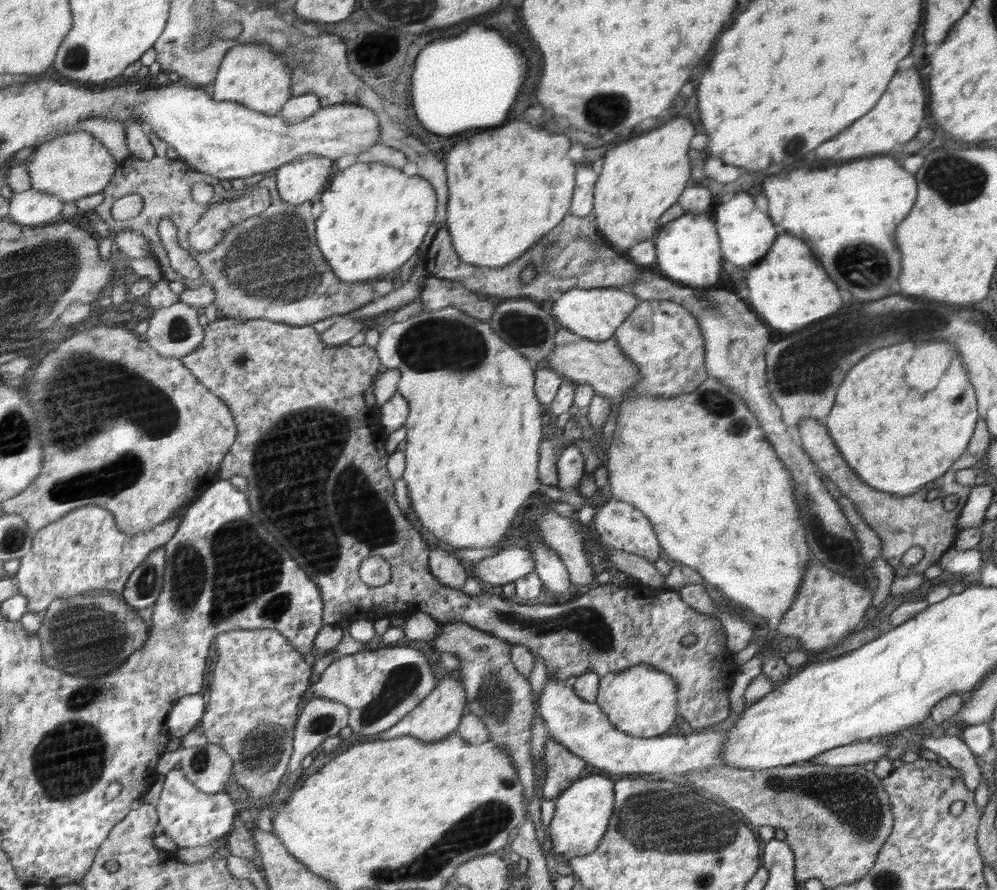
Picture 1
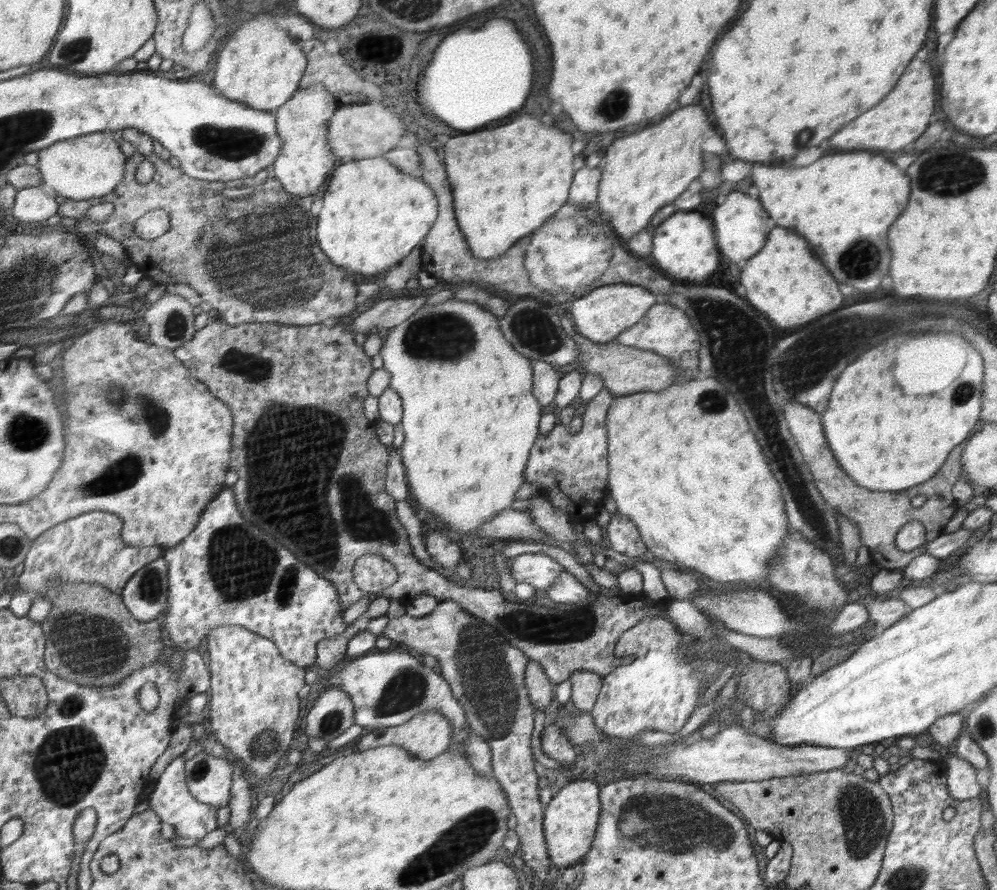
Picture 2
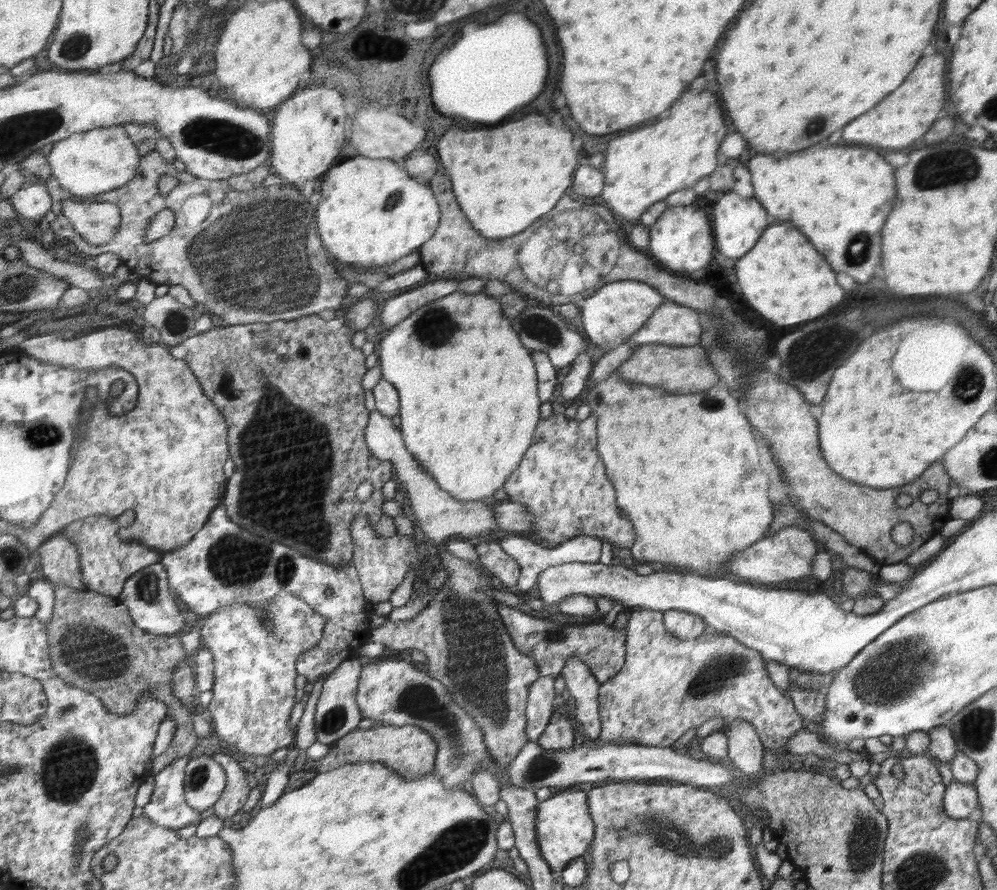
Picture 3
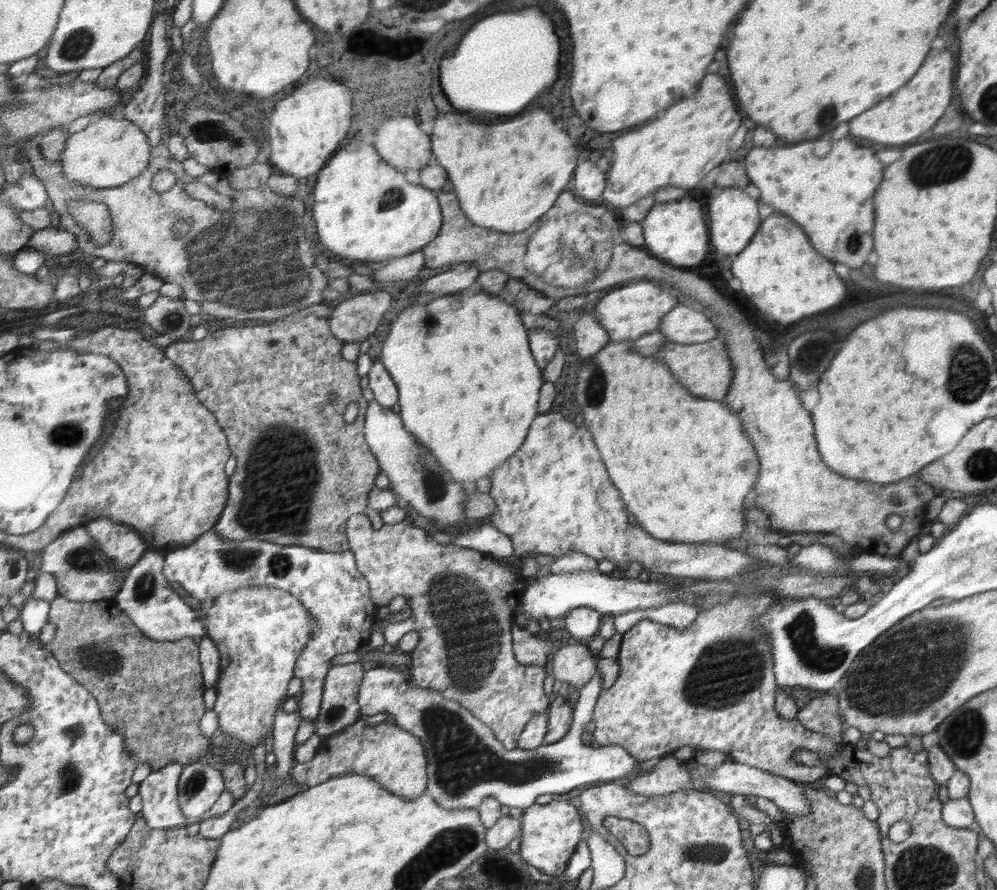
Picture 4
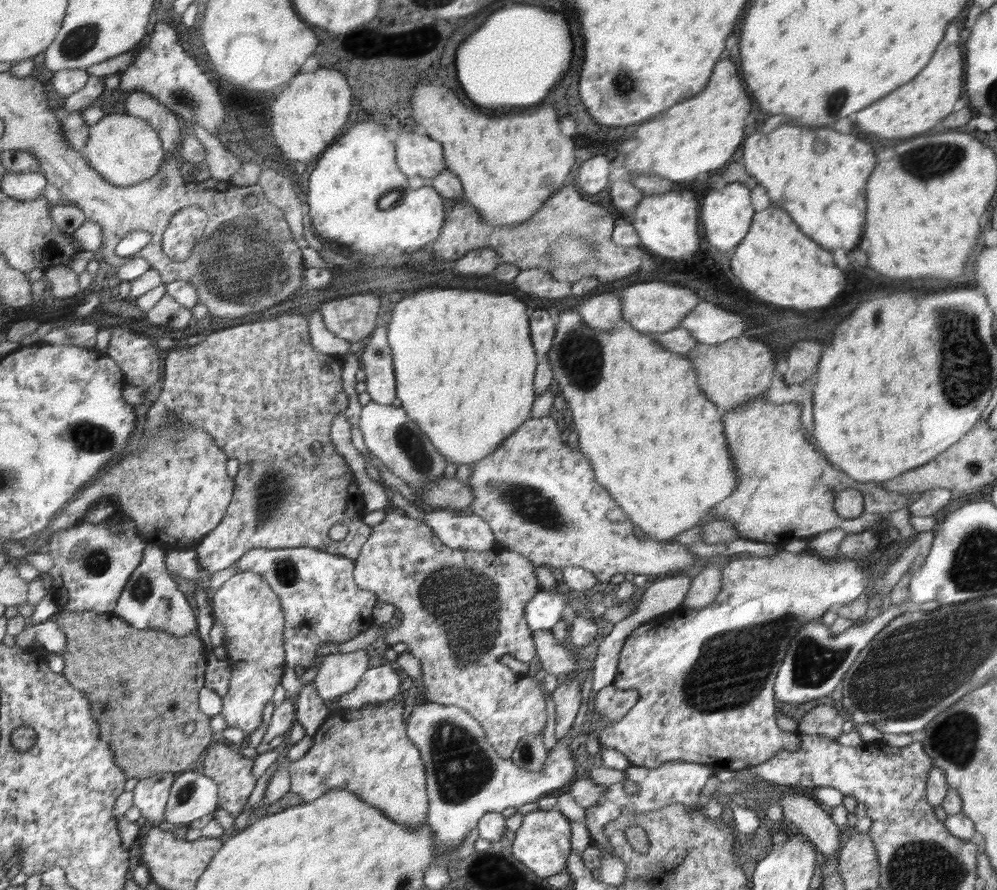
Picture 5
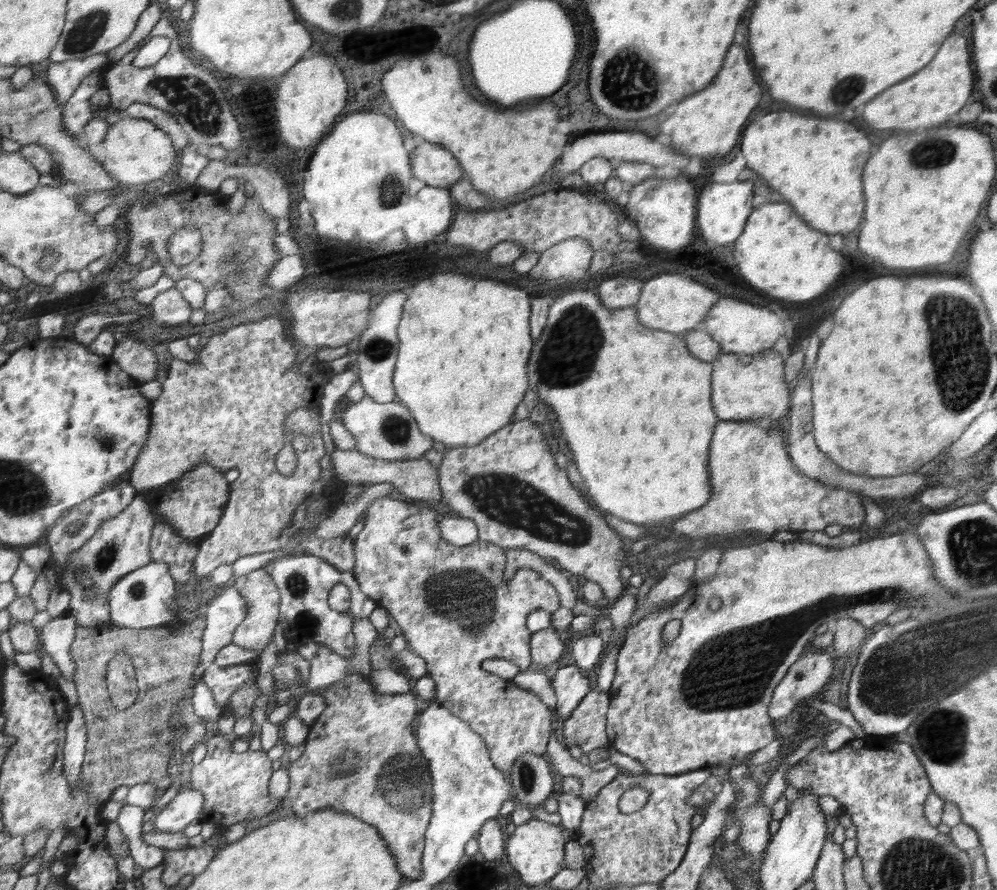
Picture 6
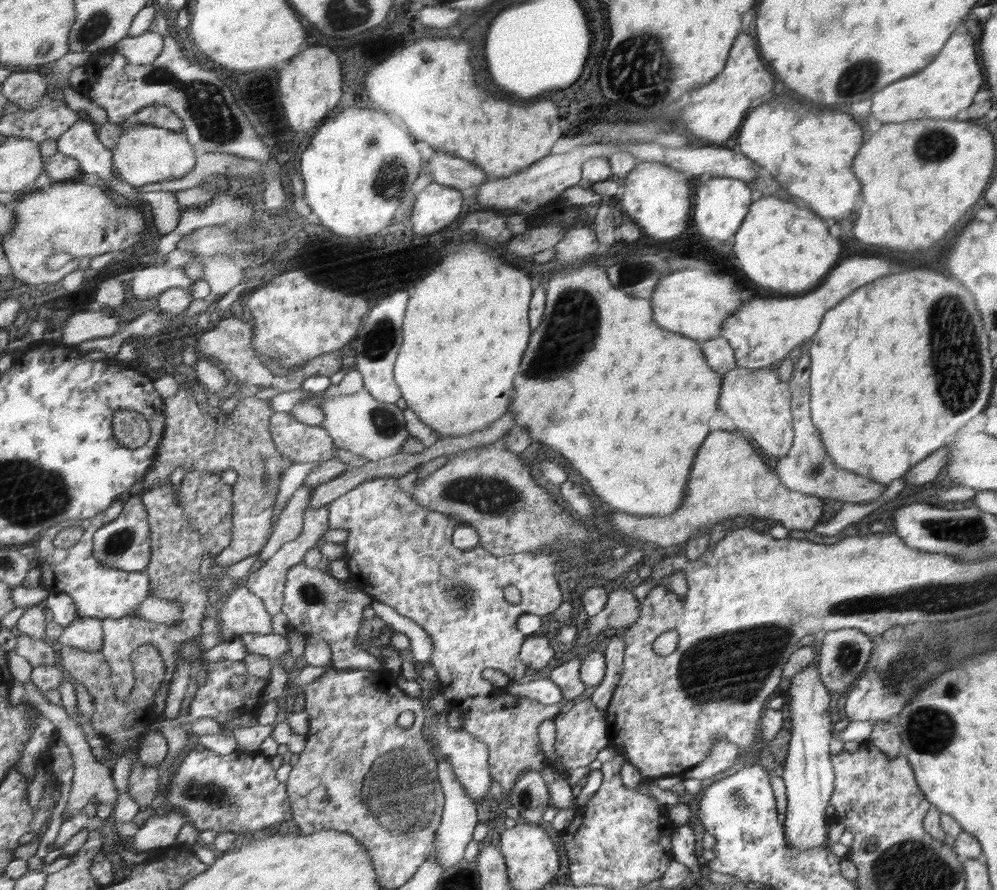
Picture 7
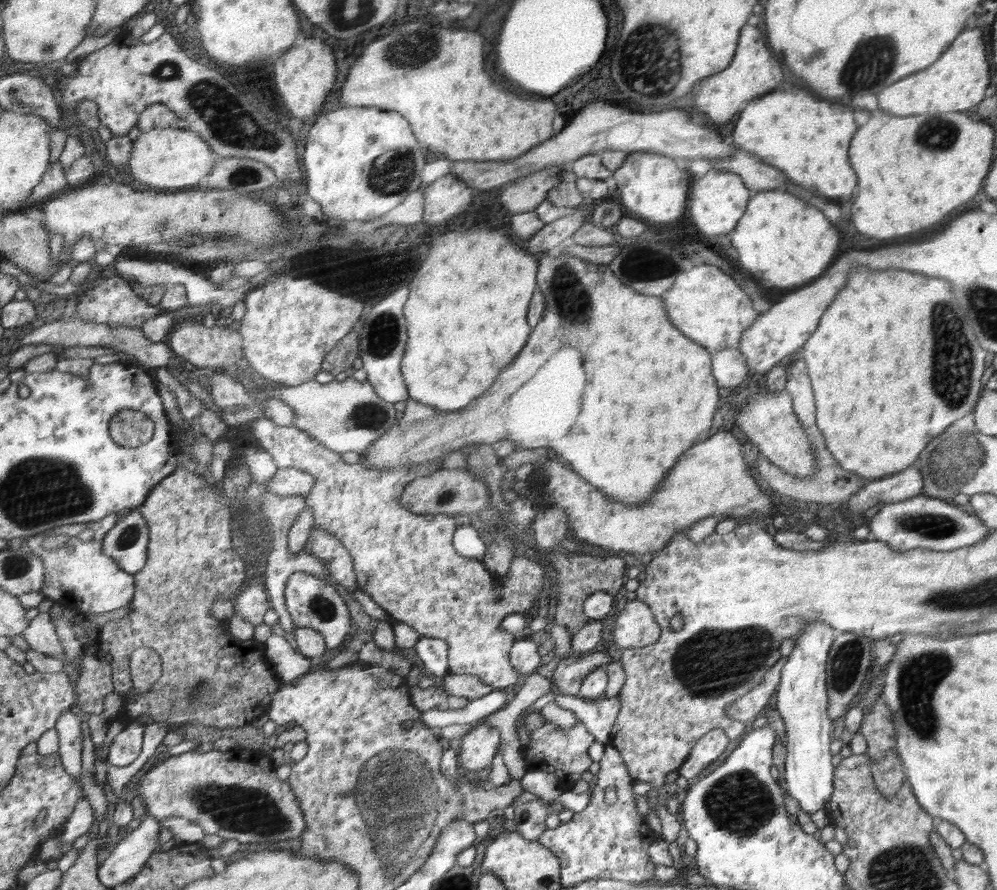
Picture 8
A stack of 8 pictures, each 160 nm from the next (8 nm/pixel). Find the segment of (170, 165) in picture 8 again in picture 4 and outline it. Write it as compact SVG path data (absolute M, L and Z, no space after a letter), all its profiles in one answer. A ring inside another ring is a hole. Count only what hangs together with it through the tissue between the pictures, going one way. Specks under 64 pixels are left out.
M112 116L97 117L85 129L71 135L60 160L66 174L78 184L96 188L121 187L132 182L150 167L152 144L138 125L128 120L114 120Z

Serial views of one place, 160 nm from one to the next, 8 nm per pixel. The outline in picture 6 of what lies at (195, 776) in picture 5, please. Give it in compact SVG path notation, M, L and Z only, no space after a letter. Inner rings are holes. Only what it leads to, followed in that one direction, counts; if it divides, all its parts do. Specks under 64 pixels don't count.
M191 787L179 788L177 795L154 818L154 832L180 832L194 819L200 818L205 796Z

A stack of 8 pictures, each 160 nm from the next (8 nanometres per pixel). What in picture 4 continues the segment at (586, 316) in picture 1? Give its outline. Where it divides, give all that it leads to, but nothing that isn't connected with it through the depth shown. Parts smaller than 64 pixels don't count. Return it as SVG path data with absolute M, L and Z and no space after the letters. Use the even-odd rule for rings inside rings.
M634 282L628 286L616 286L610 292L604 292L594 304L594 312L599 323L607 330L610 341L620 339L637 340L642 335L658 330L662 320L675 306L680 304L678 296L670 290L660 288L654 282Z

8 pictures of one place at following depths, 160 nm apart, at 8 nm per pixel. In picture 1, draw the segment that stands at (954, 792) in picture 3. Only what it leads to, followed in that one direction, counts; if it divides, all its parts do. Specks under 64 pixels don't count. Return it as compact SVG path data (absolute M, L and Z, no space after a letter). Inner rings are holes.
M942 736L939 738L922 739L917 745L924 749L932 750L937 755L945 758L950 766L961 775L963 783L968 790L978 788L981 772L973 752L966 746L963 739L956 736Z

